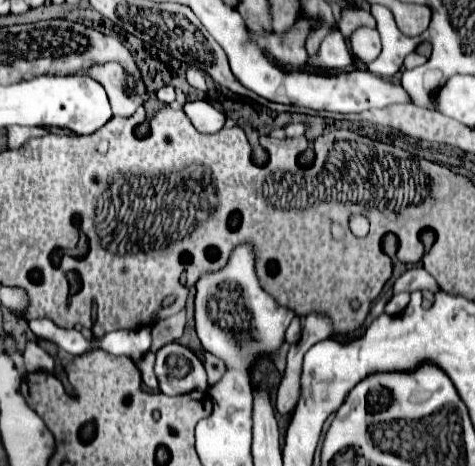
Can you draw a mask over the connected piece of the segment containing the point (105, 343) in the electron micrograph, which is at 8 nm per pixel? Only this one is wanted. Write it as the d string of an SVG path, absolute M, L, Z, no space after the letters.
M145 326L139 330L109 332L101 338L97 338L97 336L85 338L81 344L77 344L77 356L87 354L89 350L101 348L113 356L129 356L133 360L139 360L141 356L147 354L149 346L151 346L151 330L149 330L149 326Z

